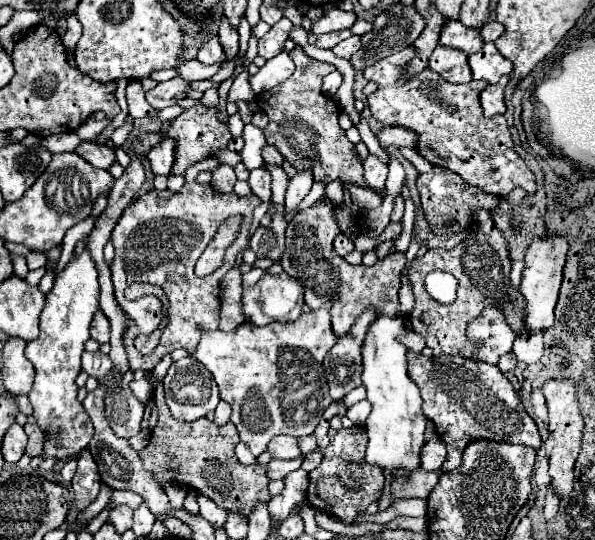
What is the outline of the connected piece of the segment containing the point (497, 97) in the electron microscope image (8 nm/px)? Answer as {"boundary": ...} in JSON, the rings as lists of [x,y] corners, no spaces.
{"boundary":[[[504,76],[504,78],[500,78],[500,82],[490,84],[482,92],[480,102],[482,102],[482,108],[484,108],[484,116],[486,118],[492,118],[494,114],[504,114],[506,112],[506,106],[504,106],[504,88],[506,88],[508,82],[510,82],[510,78]]]}

